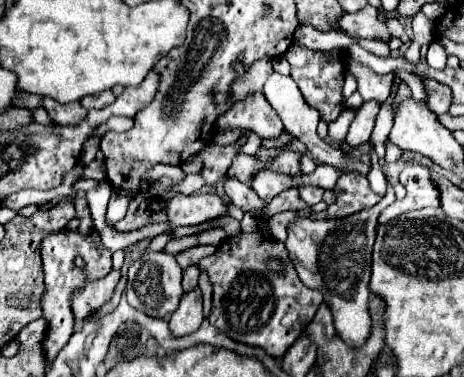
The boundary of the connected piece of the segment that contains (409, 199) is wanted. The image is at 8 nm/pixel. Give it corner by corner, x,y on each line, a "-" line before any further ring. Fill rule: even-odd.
405,166
399,174
399,182
407,188
407,194
403,200
393,202
379,214
379,224
391,220
393,216
399,216
409,210
419,210
425,206
439,206
439,192
435,192
435,186
431,184
431,172
425,166

